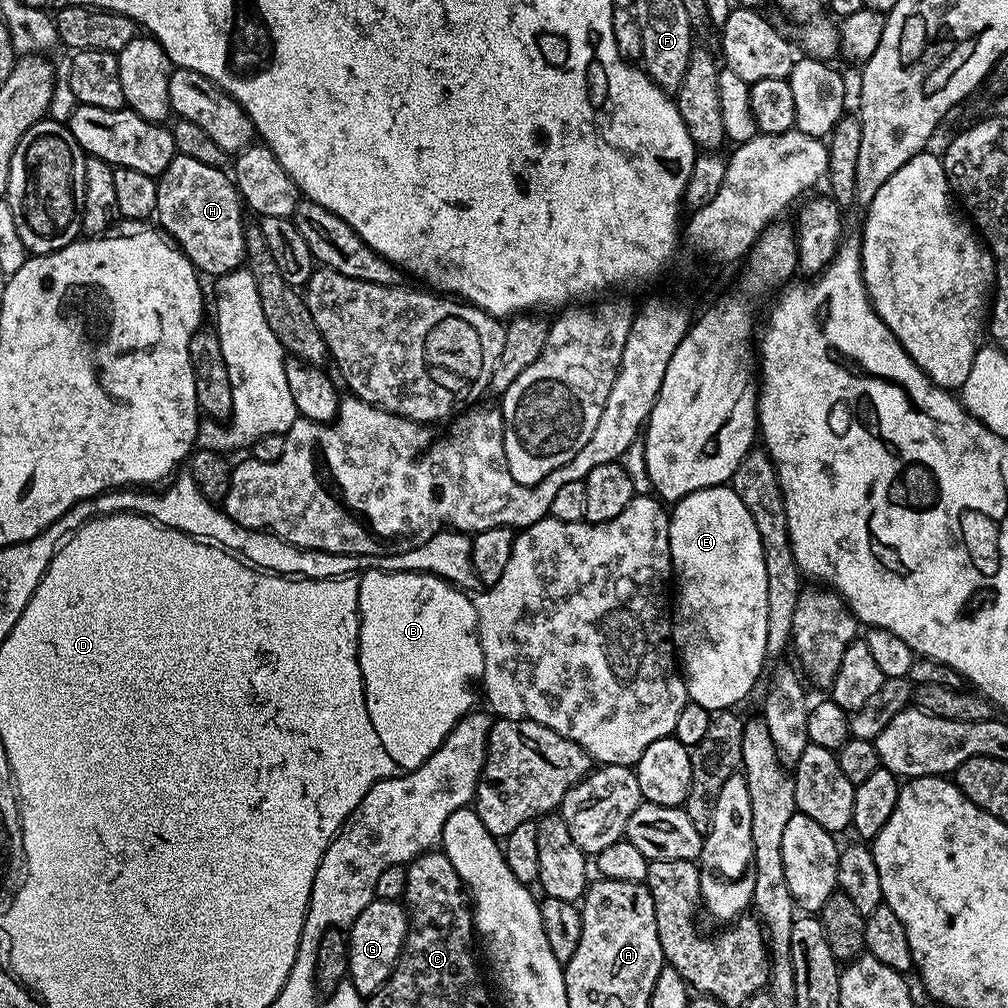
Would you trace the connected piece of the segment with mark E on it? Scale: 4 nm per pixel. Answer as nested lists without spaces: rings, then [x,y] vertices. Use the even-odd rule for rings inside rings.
[[[731,486],[719,488],[703,488],[694,494],[686,494],[681,500],[671,505],[668,518],[668,545],[674,573],[674,607],[672,613],[672,646],[676,649],[682,675],[688,686],[688,699],[693,704],[702,706],[708,712],[722,712],[737,707],[739,700],[744,700],[752,692],[760,671],[766,665],[766,558],[762,550],[762,538],[758,538],[758,526],[754,526],[754,518],[750,518],[750,510],[742,503],[742,498]]]

